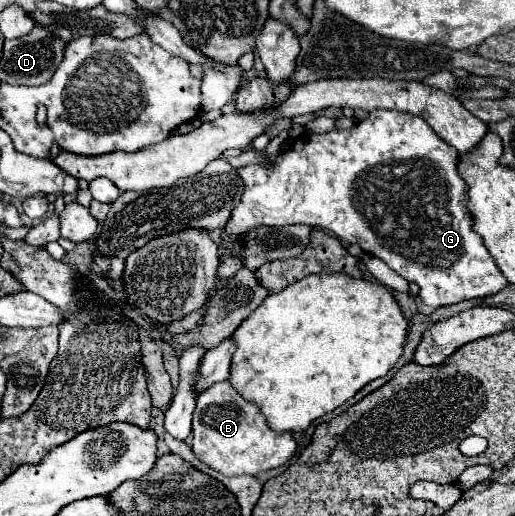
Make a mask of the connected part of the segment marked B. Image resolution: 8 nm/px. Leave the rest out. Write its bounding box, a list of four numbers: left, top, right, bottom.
[191,381,297,475]

